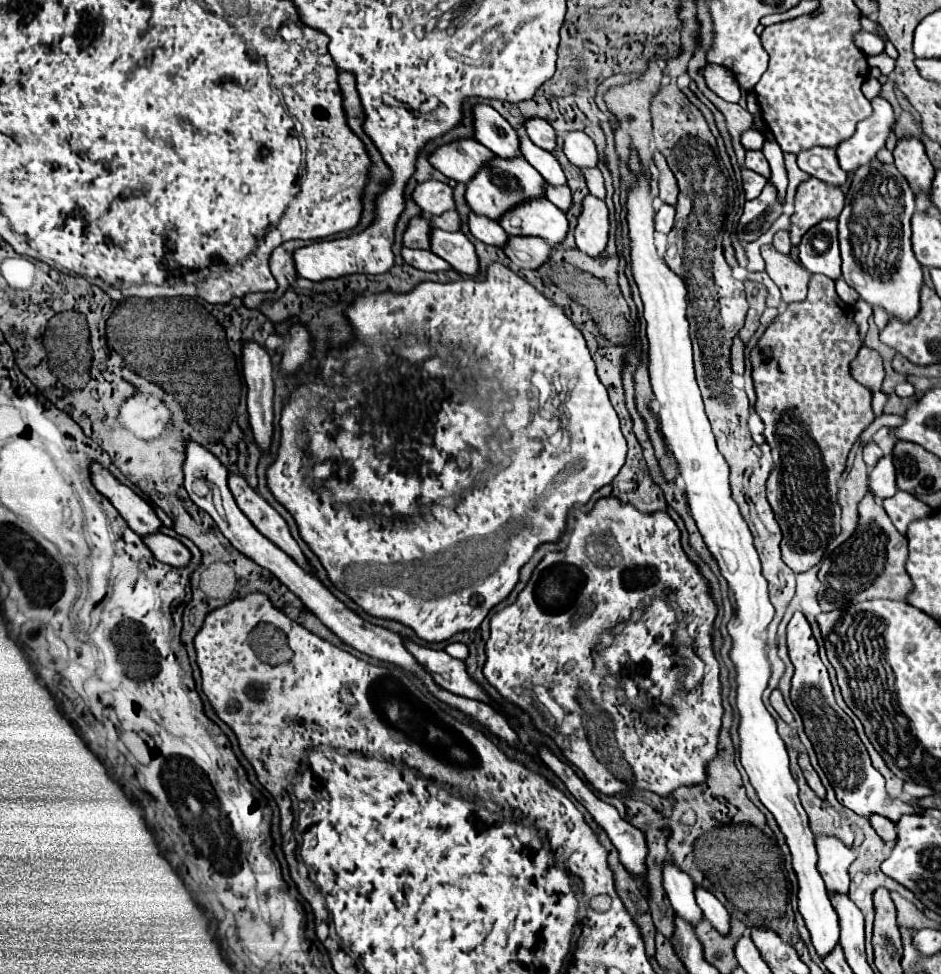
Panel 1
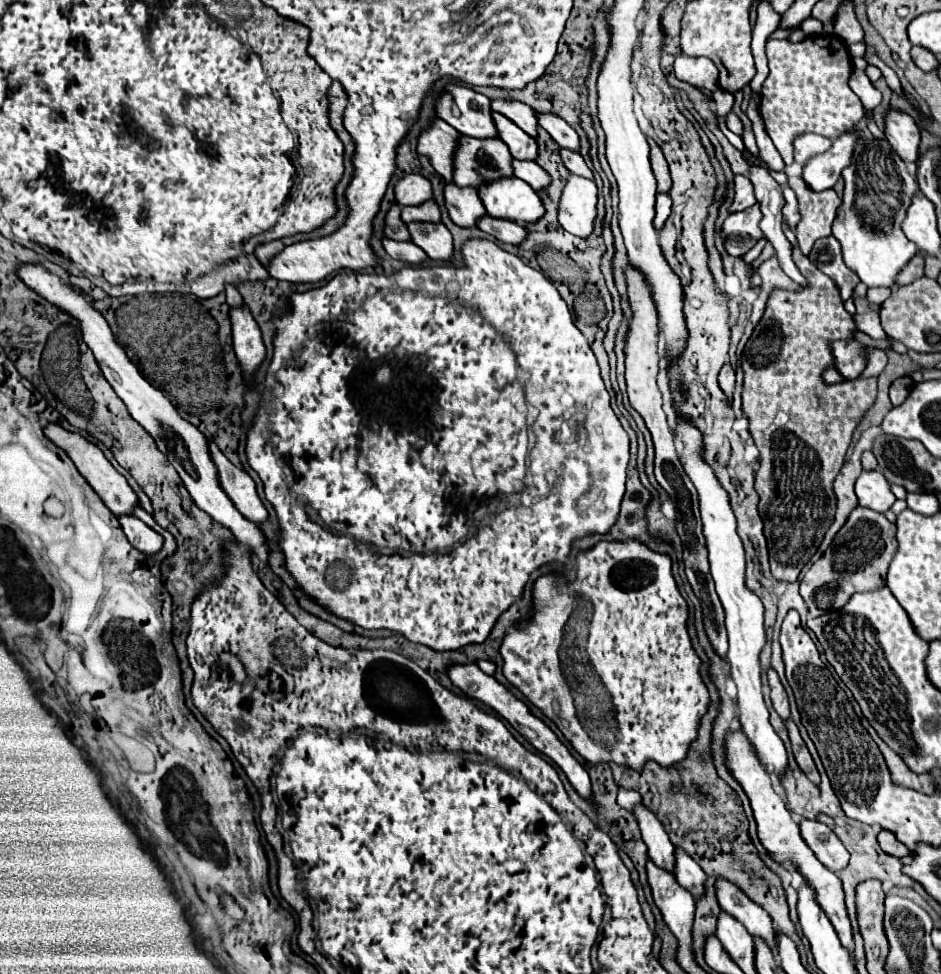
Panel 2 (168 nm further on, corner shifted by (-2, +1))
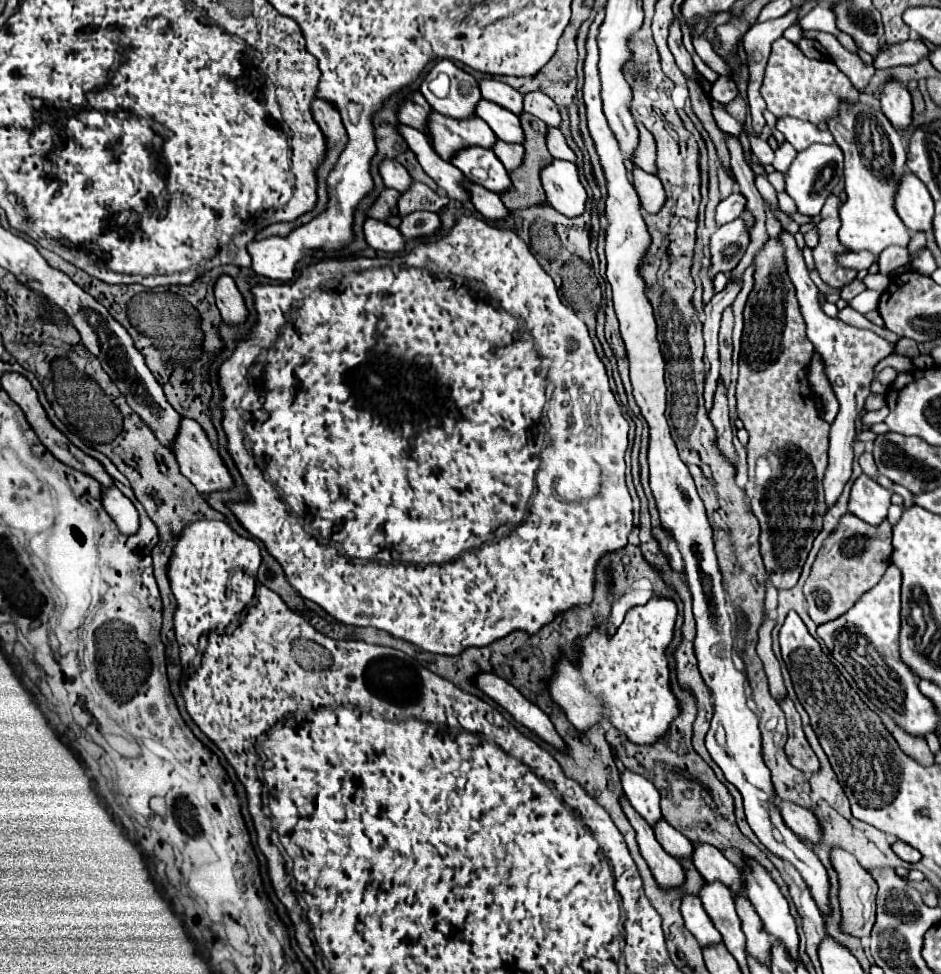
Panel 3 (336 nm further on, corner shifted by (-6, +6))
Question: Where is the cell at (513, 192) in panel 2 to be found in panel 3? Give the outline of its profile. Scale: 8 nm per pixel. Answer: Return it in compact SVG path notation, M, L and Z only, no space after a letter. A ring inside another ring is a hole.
M481 146L463 148L457 154L453 154L449 162L457 166L465 174L465 178L471 178L471 182L487 190L493 190L497 194L509 190L511 186L507 170L489 148L481 148Z

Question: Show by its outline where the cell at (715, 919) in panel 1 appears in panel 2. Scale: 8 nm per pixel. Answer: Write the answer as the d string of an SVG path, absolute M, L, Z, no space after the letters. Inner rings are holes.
M677 849L677 867L675 867L675 879L677 883L687 889L695 899L701 899L705 895L705 871L681 849Z

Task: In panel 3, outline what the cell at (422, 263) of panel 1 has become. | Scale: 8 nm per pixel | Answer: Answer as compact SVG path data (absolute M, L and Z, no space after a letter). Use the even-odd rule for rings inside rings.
M373 218L365 220L363 234L371 248L383 250L383 252L399 252L403 250L403 244L405 244L403 236L399 234L395 226L381 220L373 220Z

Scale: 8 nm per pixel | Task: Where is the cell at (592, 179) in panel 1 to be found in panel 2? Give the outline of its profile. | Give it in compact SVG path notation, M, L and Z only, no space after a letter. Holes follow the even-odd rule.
M561 149L561 157L563 157L565 167L567 167L571 173L575 173L575 175L579 175L579 177L585 177L585 179L593 179L593 171L587 167L587 163L583 161L583 157L581 157L579 153Z

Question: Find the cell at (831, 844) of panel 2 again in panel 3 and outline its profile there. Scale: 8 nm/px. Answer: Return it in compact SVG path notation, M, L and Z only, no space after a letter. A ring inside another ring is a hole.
M779 800L777 802L777 808L783 816L783 822L801 838L807 838L811 842L819 842L823 832L821 832L821 826L819 826L819 820L815 818L815 814L803 806L797 806L793 802L785 802L785 800Z

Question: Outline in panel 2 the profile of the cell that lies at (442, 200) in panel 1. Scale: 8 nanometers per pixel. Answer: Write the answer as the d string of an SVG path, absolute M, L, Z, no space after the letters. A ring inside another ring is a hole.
M407 175L395 185L399 205L421 205L433 199L433 187L423 175Z

